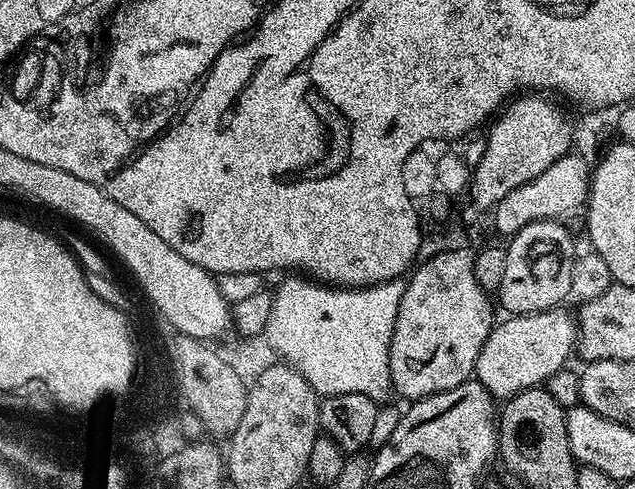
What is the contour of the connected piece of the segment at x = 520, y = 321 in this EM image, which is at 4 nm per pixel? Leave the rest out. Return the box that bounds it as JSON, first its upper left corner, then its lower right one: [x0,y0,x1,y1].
[474,308,580,400]

